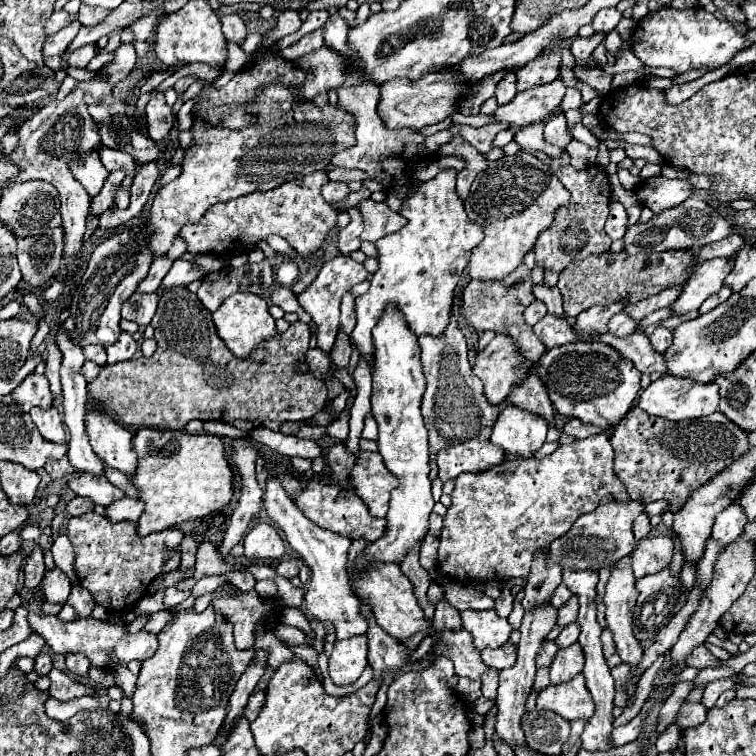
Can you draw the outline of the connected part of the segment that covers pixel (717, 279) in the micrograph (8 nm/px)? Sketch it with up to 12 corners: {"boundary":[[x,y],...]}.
{"boundary":[[725,257],[695,267],[673,313],[697,311],[733,269]]}

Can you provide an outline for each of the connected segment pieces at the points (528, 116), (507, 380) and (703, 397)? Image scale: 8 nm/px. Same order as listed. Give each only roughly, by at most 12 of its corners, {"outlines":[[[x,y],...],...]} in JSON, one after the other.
{"outlines":[[[561,79],[515,95],[495,117],[509,129],[543,121],[559,107]],[[497,333],[477,353],[473,373],[499,405],[531,361]],[[661,375],[641,395],[643,411],[669,421],[719,407],[719,387]]]}

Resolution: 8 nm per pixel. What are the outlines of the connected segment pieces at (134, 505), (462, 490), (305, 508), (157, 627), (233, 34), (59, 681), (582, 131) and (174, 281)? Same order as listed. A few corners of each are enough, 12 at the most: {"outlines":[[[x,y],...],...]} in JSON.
{"outlines":[[[135,497],[117,499],[105,507],[105,517],[137,523],[143,503]],[[607,435],[461,473],[437,565],[527,579],[607,493]],[[309,481],[295,497],[307,519],[345,537],[377,541],[385,519],[355,493]],[[157,611],[141,631],[159,633],[173,619],[171,611]],[[239,15],[221,17],[227,41],[243,43],[245,23]],[[53,669],[51,697],[69,701],[93,695],[93,687],[77,683],[67,673]],[[575,125],[572,135],[590,147],[599,147],[600,141],[582,125]],[[177,259],[161,289],[203,279],[197,263]]]}

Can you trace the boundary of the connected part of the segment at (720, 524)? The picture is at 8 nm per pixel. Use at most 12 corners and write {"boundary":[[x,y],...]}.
{"boundary":[[739,503],[717,515],[711,535],[727,545],[743,533]]}

